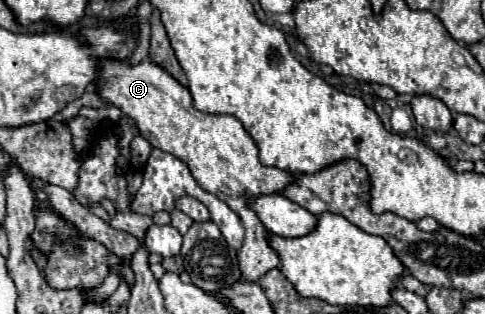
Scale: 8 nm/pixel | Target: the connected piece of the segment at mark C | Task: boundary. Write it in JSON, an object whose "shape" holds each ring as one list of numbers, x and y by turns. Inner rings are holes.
{"shape":[[105,60,101,62,101,80,97,84,101,98,133,118,139,134,153,148,161,148,183,160,203,190,215,194,239,214,245,226,245,242,237,254,241,278,247,282,259,282,269,270,279,268,281,262,267,242,267,230,255,212,247,208,247,200,261,194,281,192,293,178,289,172,259,162,257,146,243,124,235,116,207,114,193,108,189,90,153,62,129,66,127,62]]}

